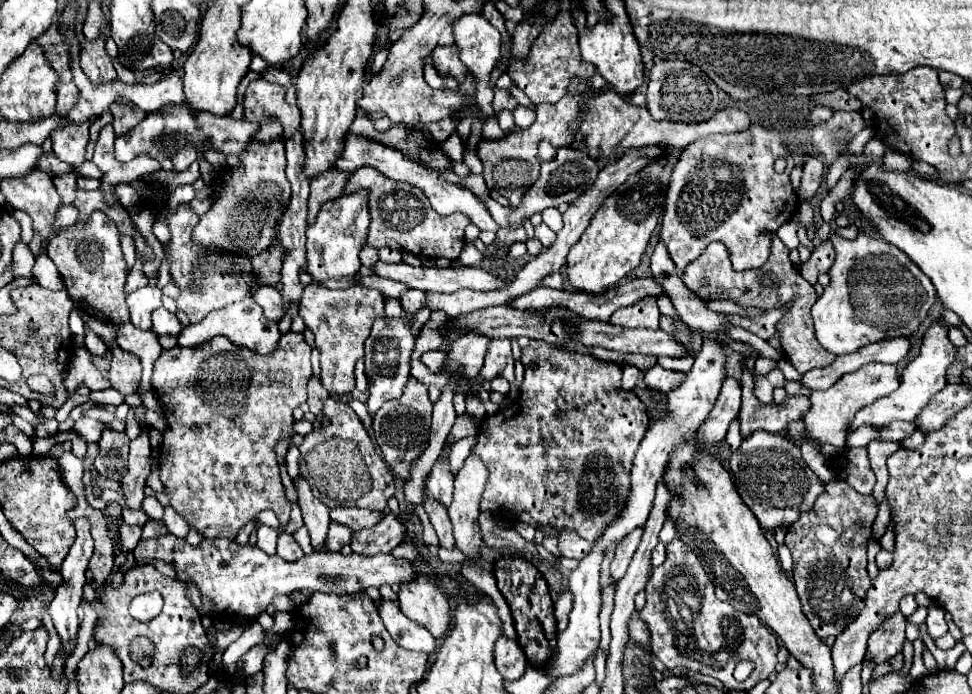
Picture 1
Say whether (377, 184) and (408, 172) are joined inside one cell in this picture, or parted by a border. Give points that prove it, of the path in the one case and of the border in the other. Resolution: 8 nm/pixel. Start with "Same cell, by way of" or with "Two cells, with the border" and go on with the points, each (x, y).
Two cells, with the border (349, 173), (363, 167), (372, 167), (381, 172), (386, 178), (409, 184), (424, 194), (429, 200), (429, 205), (432, 205), (432, 208), (442, 216)

